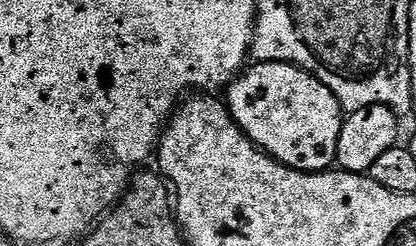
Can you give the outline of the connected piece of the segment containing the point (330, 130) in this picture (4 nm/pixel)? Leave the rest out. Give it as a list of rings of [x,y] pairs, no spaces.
[[[281,60],[256,62],[251,66],[245,67],[244,71],[241,72],[231,84],[227,85],[226,93],[227,92],[226,103],[229,112],[232,113],[232,117],[236,119],[236,125],[256,143],[258,148],[263,149],[268,155],[273,156],[280,164],[285,164],[288,168],[296,168],[299,172],[326,172],[336,164],[338,138],[340,137],[342,126],[344,125],[344,116],[342,115],[342,109],[336,95],[334,95],[317,76],[312,75],[311,72],[307,72],[304,68],[300,68],[296,64],[283,64]]]

